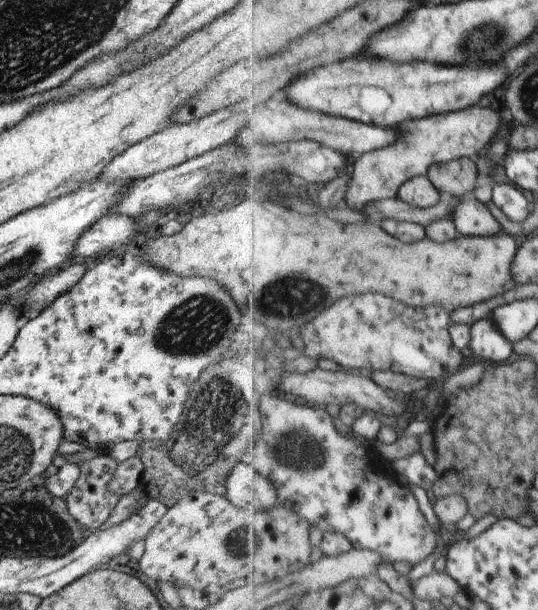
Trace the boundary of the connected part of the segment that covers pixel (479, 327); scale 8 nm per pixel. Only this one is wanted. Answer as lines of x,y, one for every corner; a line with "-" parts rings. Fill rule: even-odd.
492,312
473,326
471,349
484,362
506,362
514,355
514,345
494,319

